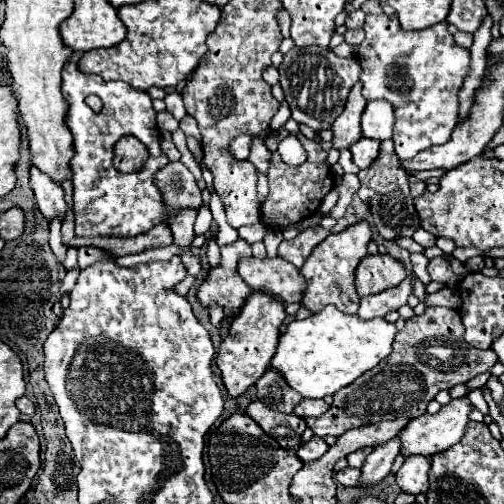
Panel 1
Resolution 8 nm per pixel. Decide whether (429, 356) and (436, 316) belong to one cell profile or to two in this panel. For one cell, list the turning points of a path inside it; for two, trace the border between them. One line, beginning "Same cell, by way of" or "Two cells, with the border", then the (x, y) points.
Same cell, by way of (422, 351), (442, 329)

